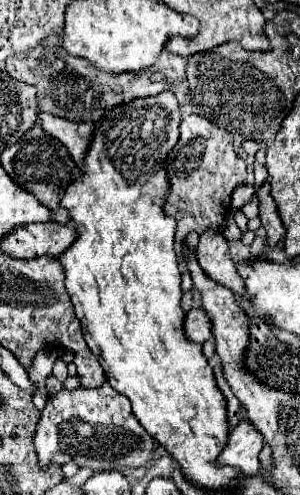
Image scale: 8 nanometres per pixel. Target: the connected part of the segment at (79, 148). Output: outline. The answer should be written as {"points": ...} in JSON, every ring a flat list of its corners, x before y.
{"points":[[45,112,39,114,39,120,47,134,51,134,53,138,57,138,59,142,67,146,75,164,83,166,83,158,87,154,87,146,91,146,89,142,91,142,95,124,93,122,71,122,71,120,63,120,63,118,45,114]]}

